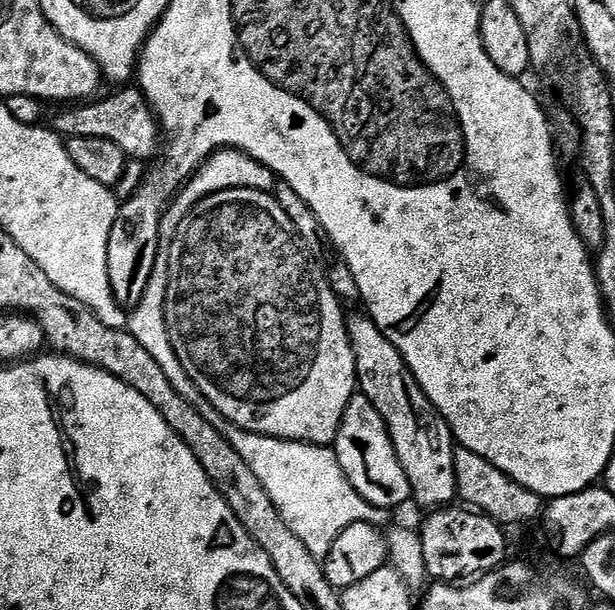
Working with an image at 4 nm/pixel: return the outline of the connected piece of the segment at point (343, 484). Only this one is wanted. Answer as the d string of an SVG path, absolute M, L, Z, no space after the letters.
M217 150L200 166L200 169L180 187L178 193L168 203L167 209L162 216L160 225L160 247L156 263L150 276L150 284L144 293L142 311L144 310L144 322L129 321L126 329L129 334L154 356L154 361L166 372L170 384L234 444L234 452L250 464L254 476L258 476L258 481L262 483L262 488L266 488L266 496L274 500L282 520L290 524L290 532L310 548L310 556L324 560L327 559L330 548L333 547L334 540L350 524L360 522L371 522L378 528L388 528L393 525L393 511L379 509L369 502L350 484L349 478L342 472L341 465L338 464L335 451L331 447L314 446L310 442L288 442L285 438L271 438L265 434L255 434L249 430L244 430L238 424L226 420L206 396L202 396L202 388L190 380L190 372L182 368L182 360L178 360L178 352L174 352L174 344L170 344L170 332L166 328L166 288L168 287L168 273L170 272L170 248L174 244L174 236L182 224L182 220L189 212L197 206L201 198L209 198L212 194L217 194L223 190L242 190L245 188L264 188L267 182L273 181L274 175L260 163L255 162L248 154L240 150Z

